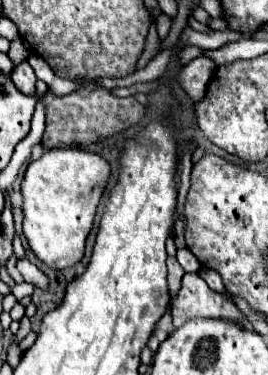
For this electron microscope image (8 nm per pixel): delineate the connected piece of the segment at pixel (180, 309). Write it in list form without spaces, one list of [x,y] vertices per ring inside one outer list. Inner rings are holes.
[[[185,273],[181,289],[171,301],[171,315],[175,327],[181,327],[193,317],[217,317],[245,323],[245,315],[235,307],[235,303],[229,297],[211,291],[197,273]]]

